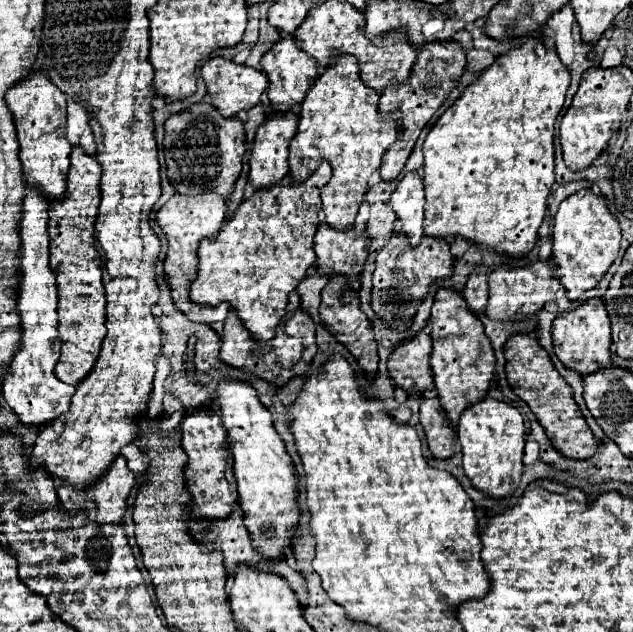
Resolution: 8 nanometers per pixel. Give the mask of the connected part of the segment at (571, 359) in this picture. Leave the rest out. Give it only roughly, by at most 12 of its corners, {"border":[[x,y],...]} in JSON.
{"border":[[602,299],[552,323],[558,359],[580,375],[610,367]]}

